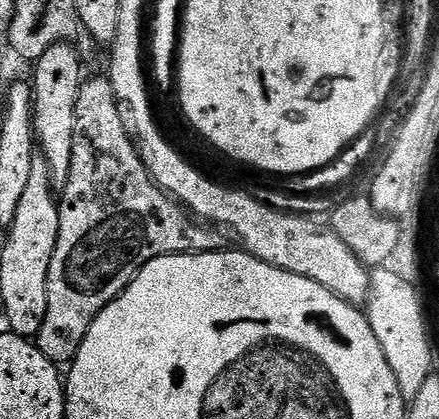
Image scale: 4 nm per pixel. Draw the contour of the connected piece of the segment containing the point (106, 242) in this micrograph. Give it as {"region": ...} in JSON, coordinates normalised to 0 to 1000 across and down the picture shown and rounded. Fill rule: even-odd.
{"region":[[[198,186],[189,196],[178,217],[169,277],[173,308],[164,327],[162,399],[139,449],[132,489],[137,566],[109,642],[109,747],[82,804],[91,842],[100,842],[109,862],[134,871],[157,869],[173,854],[223,749],[278,702],[278,692],[314,659],[328,632],[376,609],[503,599],[517,587],[517,563],[494,539],[444,530],[342,420],[305,334],[282,308],[282,289],[273,289],[269,243],[255,222],[248,186]]]}

